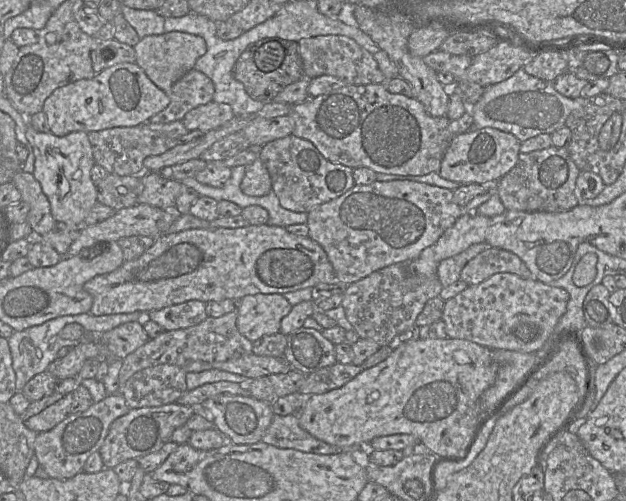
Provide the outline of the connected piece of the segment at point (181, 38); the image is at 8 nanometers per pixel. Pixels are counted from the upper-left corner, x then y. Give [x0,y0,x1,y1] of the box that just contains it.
[134,32,207,92]

